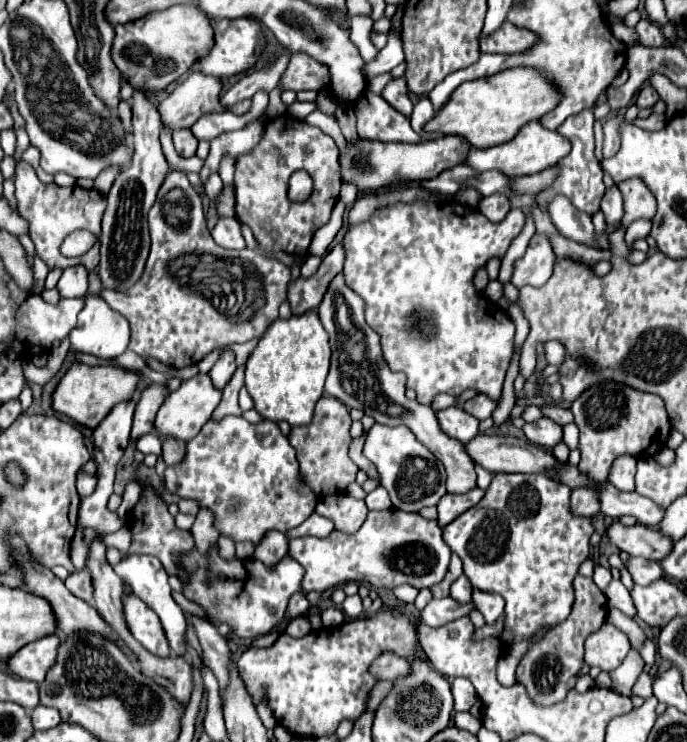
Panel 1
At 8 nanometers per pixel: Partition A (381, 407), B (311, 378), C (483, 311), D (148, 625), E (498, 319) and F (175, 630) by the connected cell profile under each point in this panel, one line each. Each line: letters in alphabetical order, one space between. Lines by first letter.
A
B
C E
D
F

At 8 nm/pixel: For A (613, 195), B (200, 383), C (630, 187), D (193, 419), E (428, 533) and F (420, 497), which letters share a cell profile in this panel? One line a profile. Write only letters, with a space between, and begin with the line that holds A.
A
B D
C
E
F

